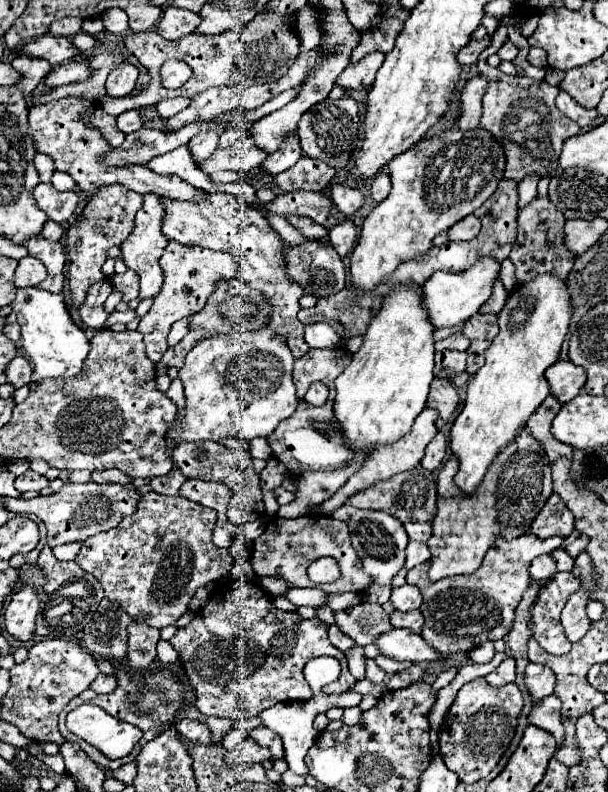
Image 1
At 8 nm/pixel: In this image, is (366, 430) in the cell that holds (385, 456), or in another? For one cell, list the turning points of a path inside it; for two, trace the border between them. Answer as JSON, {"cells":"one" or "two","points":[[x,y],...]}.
{"cells":"two","points":[[361,470],[366,464],[366,459],[373,455],[377,446],[393,445],[402,440],[404,435]]}

